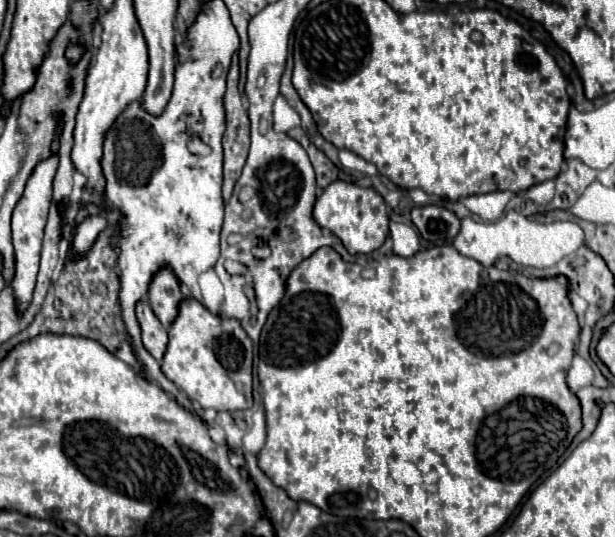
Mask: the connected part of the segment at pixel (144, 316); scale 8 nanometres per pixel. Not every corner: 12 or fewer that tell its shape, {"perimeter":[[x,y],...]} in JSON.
{"perimeter":[[147,300],[137,302],[145,350],[159,362],[167,330]]}

